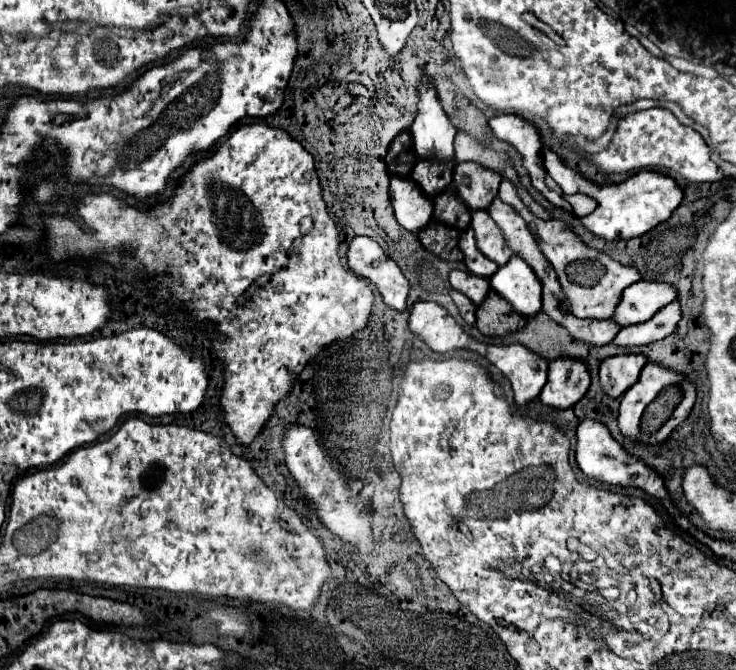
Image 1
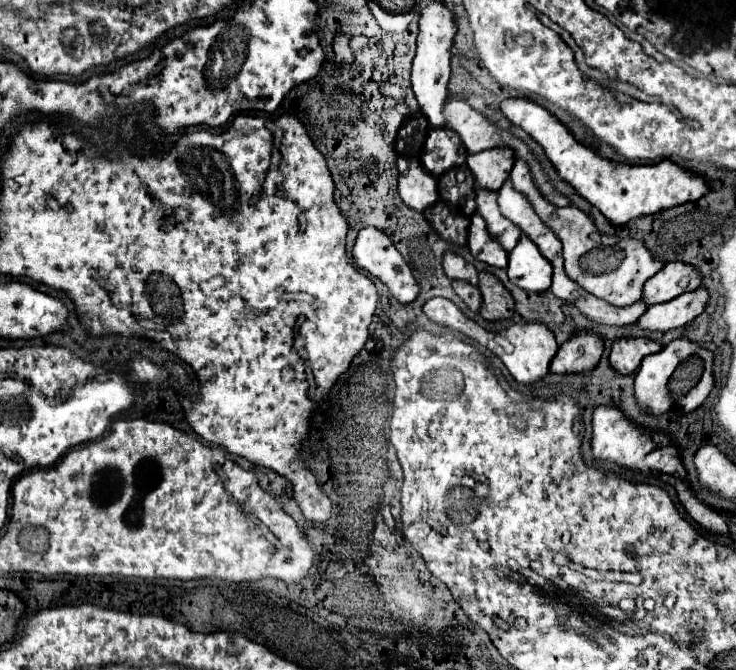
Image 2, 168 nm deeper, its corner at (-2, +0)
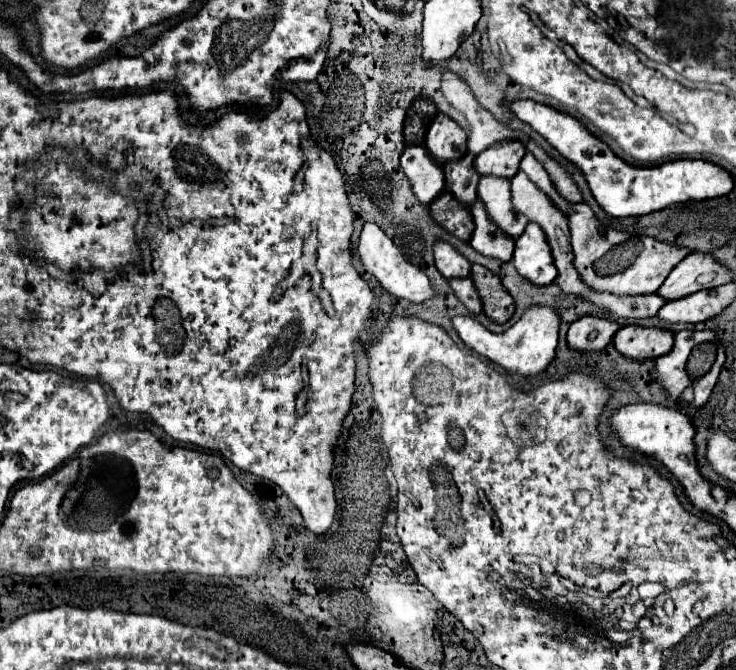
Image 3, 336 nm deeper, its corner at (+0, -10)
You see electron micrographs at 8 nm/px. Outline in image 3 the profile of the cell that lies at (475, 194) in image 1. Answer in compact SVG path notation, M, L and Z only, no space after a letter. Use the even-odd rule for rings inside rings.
M520 141L496 143L496 147L490 147L488 151L484 151L484 155L478 155L474 159L474 169L480 175L512 179L512 175L518 173L518 165L524 155L526 149L524 145L520 145Z

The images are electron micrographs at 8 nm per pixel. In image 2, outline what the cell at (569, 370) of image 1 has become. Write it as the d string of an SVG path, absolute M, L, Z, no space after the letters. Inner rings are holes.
M582 329L570 341L562 343L556 357L552 359L550 371L554 373L582 373L598 365L604 351L604 339L594 331Z

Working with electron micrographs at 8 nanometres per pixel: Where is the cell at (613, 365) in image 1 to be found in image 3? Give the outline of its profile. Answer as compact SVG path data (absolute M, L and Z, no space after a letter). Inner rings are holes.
M628 325L614 335L614 347L626 359L656 359L672 349L672 333Z

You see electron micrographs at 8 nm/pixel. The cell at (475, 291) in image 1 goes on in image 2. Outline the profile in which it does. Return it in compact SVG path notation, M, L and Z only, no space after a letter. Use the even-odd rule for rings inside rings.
M446 251L442 257L442 265L444 265L444 273L448 275L448 279L462 279L468 283L478 283L478 271L474 265L470 265L464 257Z

